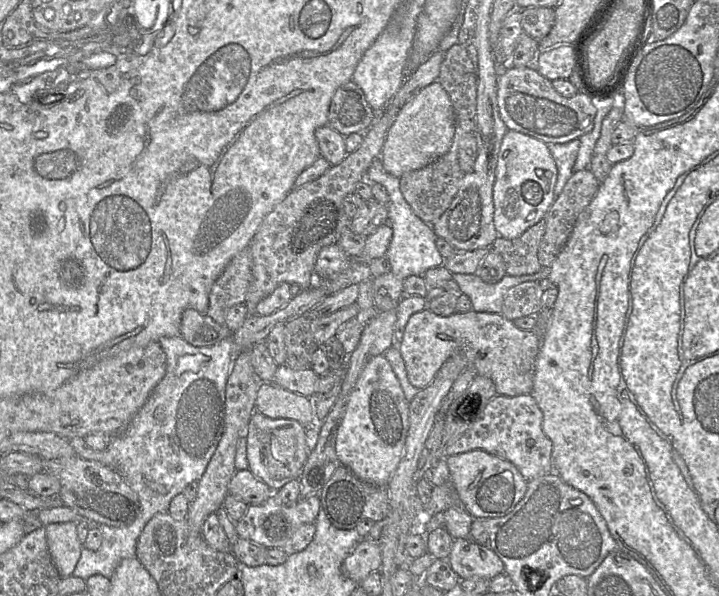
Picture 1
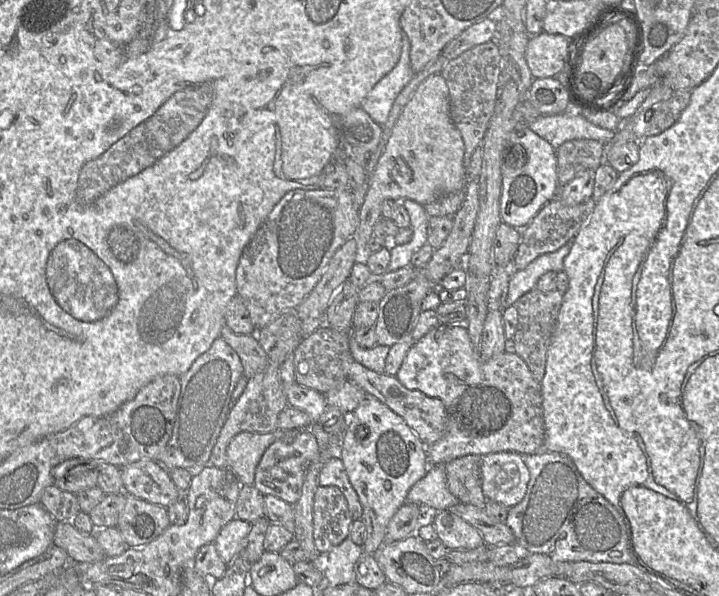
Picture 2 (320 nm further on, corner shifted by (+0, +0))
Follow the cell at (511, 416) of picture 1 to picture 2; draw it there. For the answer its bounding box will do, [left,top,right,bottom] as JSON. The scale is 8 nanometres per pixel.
[347,361,448,446]

